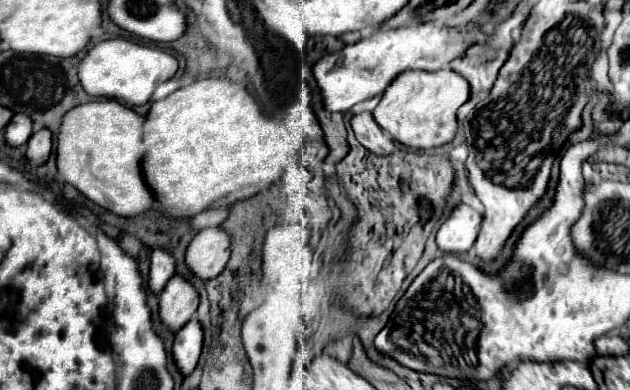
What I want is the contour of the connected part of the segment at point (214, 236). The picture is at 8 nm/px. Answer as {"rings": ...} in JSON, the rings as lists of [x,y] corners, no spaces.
{"rings":[[[208,227],[194,235],[186,251],[186,265],[202,281],[218,277],[230,259],[230,239],[220,227]]]}

